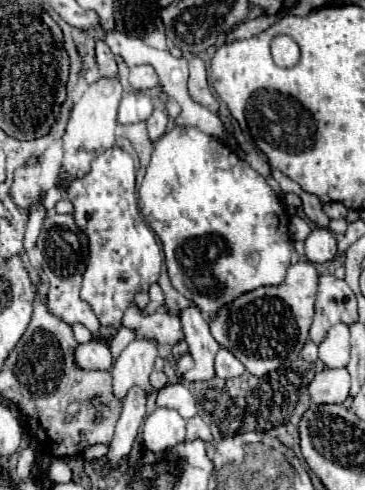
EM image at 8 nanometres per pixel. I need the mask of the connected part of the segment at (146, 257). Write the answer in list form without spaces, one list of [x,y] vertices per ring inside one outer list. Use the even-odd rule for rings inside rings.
[[[115,145],[91,161],[87,175],[69,179],[65,193],[73,205],[75,225],[89,239],[89,263],[83,275],[81,299],[89,303],[101,325],[121,329],[125,311],[135,305],[135,295],[149,291],[159,281],[163,267],[163,251],[137,207],[135,161]]]

